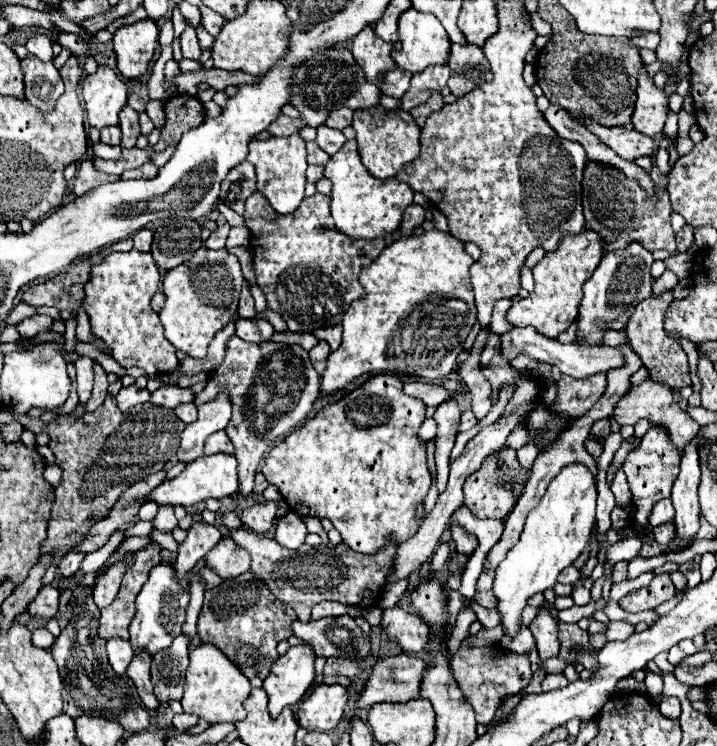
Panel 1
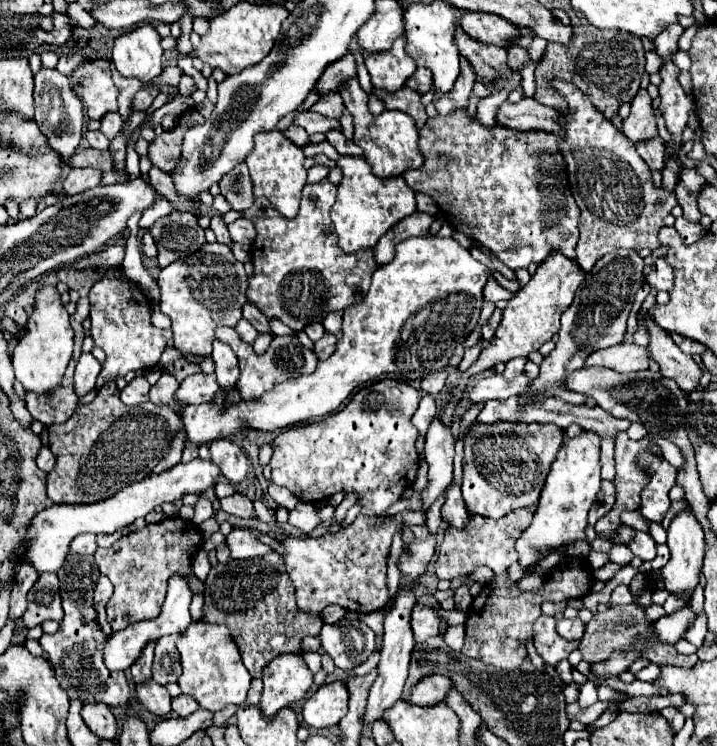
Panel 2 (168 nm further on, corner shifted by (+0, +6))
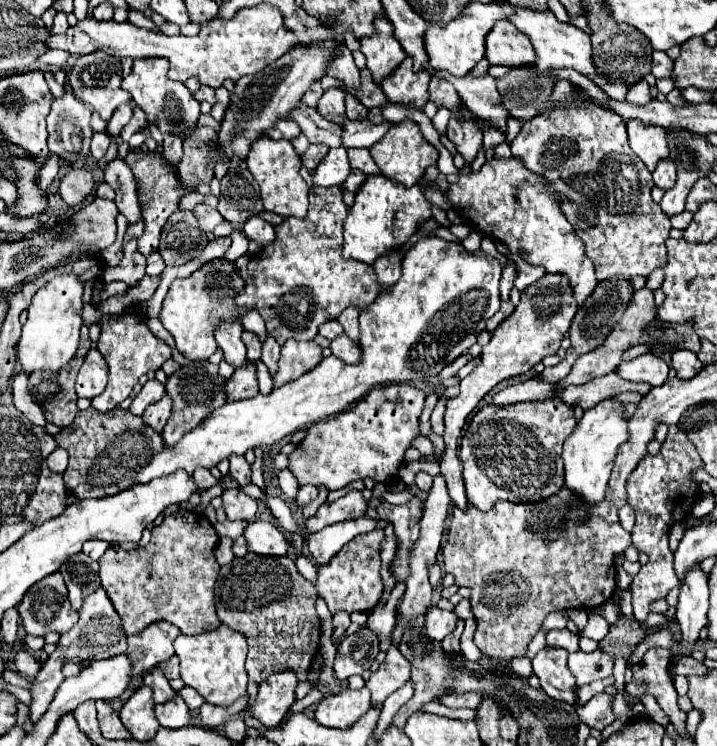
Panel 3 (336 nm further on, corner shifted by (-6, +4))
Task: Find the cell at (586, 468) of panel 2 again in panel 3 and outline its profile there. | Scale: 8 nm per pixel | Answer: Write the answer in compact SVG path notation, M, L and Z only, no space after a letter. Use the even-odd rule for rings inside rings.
M603 400L595 408L587 410L581 422L575 426L573 434L563 444L563 462L565 462L565 488L577 494L585 506L599 504L605 500L607 480L613 468L613 460L621 442L627 440L627 418L621 416L617 400Z

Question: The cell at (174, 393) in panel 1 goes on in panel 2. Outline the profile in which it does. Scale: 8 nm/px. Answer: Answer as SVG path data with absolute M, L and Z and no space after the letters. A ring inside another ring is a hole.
M193 374L193 376L187 376L177 394L175 394L175 400L183 400L187 404L203 404L203 402L211 402L217 394L221 394L221 386L217 384L215 380L215 374Z

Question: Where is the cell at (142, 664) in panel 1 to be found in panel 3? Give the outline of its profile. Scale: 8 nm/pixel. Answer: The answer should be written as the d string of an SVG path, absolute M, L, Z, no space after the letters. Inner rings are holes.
M181 696L169 700L167 704L155 704L155 716L165 728L181 728L189 724L189 708Z

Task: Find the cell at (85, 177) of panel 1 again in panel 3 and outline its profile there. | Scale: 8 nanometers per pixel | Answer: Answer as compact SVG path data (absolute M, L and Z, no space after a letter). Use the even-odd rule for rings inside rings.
M71 168L61 178L59 194L69 206L77 206L87 200L87 196L93 192L93 188L95 188L95 182L93 182L93 176L89 170Z

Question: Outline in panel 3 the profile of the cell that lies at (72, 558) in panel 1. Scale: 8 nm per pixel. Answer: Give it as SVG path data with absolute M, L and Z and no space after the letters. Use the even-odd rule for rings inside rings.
M89 540L87 544L83 544L83 552L85 552L89 558L99 560L99 558L105 554L107 546L109 546L107 542L101 542L101 540Z

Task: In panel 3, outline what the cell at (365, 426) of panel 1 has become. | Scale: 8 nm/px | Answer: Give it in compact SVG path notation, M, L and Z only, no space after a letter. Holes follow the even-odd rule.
M389 384L389 386L373 388L351 408L343 410L341 414L329 420L321 420L313 424L307 436L299 442L299 446L287 456L289 458L287 468L297 478L299 486L311 484L317 488L323 486L327 490L339 490L345 488L349 482L363 478L371 478L373 482L383 482L391 486L399 478L399 470L405 464L403 456L407 448L419 436L419 414L423 410L423 402L425 402L425 392L409 384Z

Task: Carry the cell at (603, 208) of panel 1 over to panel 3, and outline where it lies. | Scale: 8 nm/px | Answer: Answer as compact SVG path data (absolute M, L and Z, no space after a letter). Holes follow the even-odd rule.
M559 80L549 99L553 108L539 112L539 116L533 116L527 120L527 124L523 124L521 132L511 142L511 152L513 156L521 158L531 172L547 178L551 190L555 188L553 192L561 196L563 212L575 226L577 236L585 242L585 254L595 264L597 280L629 280L631 276L649 276L653 268L667 262L665 240L669 238L671 230L669 218L651 198L651 188L655 184L643 160L639 160L639 156L635 156L629 148L625 120L611 110L599 108L599 104L588 101L578 103L575 100L578 94L575 84L569 80Z

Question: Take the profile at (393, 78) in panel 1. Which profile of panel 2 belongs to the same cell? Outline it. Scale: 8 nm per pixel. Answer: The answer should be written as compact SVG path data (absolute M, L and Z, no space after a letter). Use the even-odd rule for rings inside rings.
M419 68L419 70L413 74L413 78L409 78L409 82L407 82L405 86L411 88L411 90L415 90L415 92L419 92L419 94L429 92L429 90L433 88L433 74L431 74L431 70Z

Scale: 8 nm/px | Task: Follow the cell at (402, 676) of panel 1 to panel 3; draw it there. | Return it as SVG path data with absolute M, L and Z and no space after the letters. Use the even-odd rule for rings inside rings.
M479 692L451 694L451 696L443 696L439 702L447 708L477 708L481 702L481 694Z

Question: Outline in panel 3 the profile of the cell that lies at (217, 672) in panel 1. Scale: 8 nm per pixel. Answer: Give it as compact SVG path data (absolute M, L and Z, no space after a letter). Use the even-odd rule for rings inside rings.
M221 624L219 628L203 632L199 636L181 634L175 640L175 654L181 660L181 680L187 686L195 688L205 698L205 702L215 706L229 706L239 700L239 696L245 696L249 682L245 670L247 642L241 632Z

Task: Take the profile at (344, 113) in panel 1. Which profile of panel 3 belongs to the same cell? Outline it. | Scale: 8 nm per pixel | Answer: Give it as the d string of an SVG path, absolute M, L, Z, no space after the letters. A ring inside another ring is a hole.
M343 88L325 90L325 94L321 96L321 100L317 104L317 112L325 120L335 120L335 124L341 124L345 120L345 104L343 104L345 96L347 96L347 92Z

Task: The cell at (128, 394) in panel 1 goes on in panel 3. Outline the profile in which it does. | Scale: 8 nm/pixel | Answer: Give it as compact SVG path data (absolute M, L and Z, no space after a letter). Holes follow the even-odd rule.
M149 378L149 380L143 384L141 392L133 398L133 402L131 402L131 408L129 408L129 410L131 410L133 414L141 416L149 404L157 402L157 400L163 396L163 392L165 392L165 386L163 386L161 382L157 382L155 378Z

